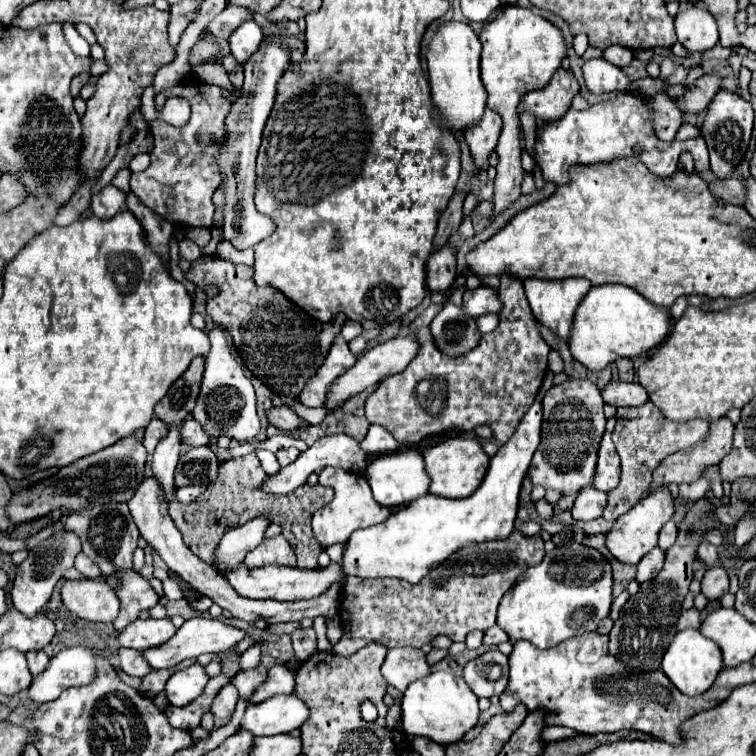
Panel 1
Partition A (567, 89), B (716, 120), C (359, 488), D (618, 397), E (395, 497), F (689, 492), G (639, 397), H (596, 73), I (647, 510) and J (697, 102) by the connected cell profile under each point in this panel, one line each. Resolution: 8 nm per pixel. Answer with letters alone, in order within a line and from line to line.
A
B
C
D G
E
F
H
I
J

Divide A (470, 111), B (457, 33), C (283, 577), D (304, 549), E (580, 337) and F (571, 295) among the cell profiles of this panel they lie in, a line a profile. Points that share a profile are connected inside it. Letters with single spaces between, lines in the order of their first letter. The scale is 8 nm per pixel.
A B
C
D
E
F

